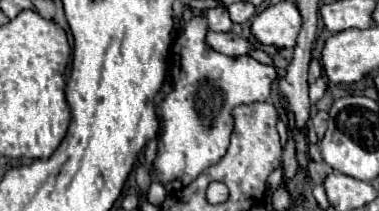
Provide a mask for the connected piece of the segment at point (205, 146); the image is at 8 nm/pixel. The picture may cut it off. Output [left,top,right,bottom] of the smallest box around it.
[153,17,277,185]

